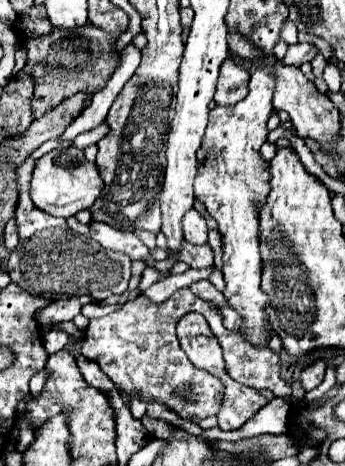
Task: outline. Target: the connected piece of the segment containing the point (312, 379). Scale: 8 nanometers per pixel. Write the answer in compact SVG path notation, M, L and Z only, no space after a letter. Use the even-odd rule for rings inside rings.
M316 360L312 362L310 366L306 366L300 374L300 382L302 382L302 388L306 392L310 392L312 388L316 388L322 380L324 380L324 370L326 370L326 362L324 360Z

